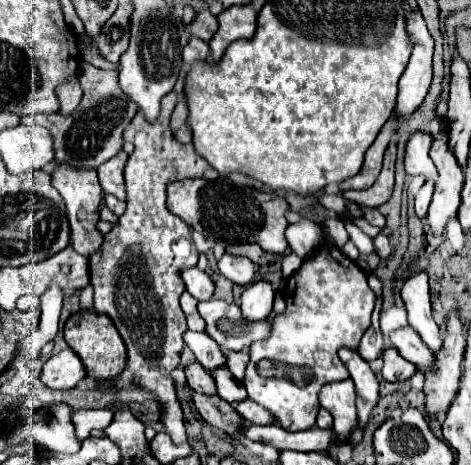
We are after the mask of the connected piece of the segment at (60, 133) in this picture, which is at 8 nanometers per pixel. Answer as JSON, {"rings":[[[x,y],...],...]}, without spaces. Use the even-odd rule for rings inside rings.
{"rings":[[[80,62],[78,78],[84,96],[82,96],[82,104],[70,116],[62,116],[62,114],[22,116],[22,124],[40,124],[44,128],[50,128],[54,140],[54,154],[56,154],[54,160],[58,164],[68,162],[70,166],[96,168],[122,150],[122,132],[138,112],[138,106],[120,90],[118,72],[114,70],[100,70],[88,62]]]}

